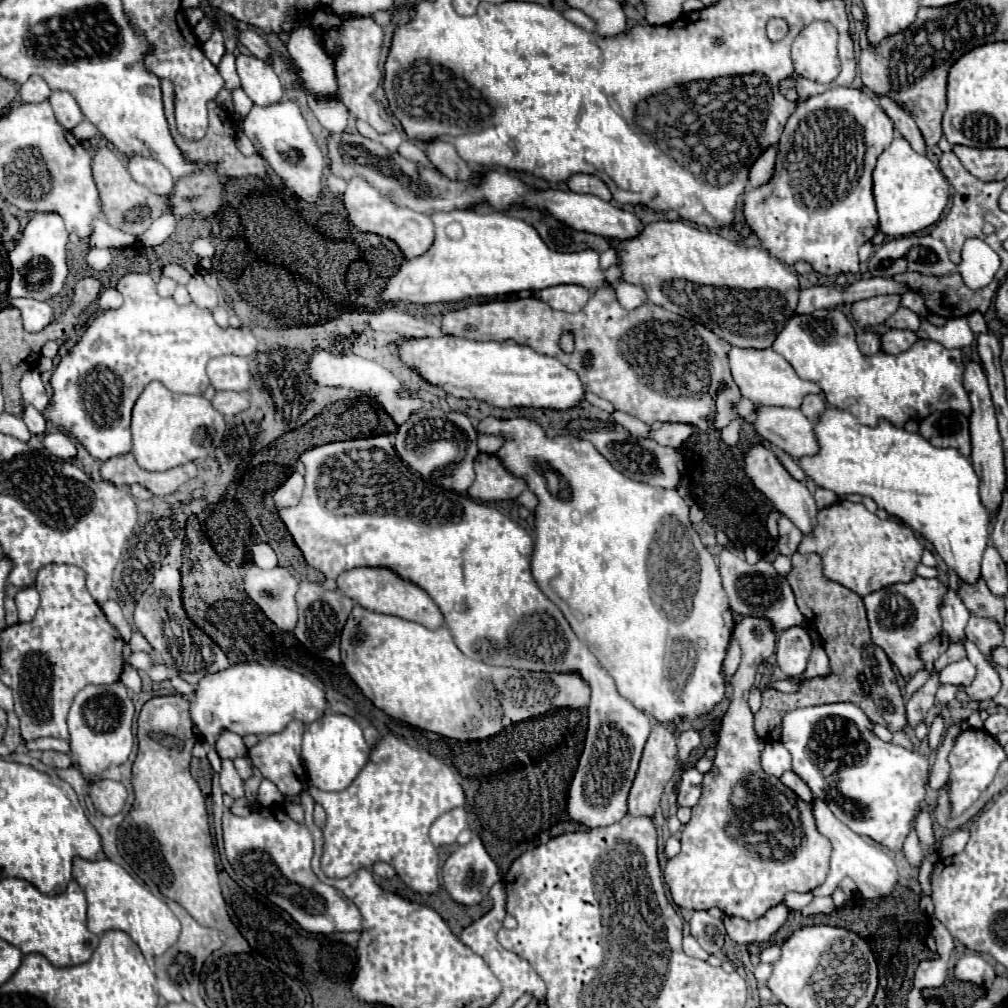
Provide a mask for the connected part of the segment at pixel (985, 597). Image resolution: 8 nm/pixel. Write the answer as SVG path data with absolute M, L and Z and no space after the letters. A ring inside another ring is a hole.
M979 580L973 586L961 582L959 596L973 616L985 616L989 620L997 620L1001 630L1005 628L1005 602L993 596L983 580Z

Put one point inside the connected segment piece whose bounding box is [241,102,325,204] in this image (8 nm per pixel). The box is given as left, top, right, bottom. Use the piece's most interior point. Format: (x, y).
(281, 136)

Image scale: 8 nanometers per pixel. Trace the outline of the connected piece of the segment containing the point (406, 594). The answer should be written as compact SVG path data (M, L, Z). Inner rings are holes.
M353 568L349 572L343 572L337 578L337 584L345 596L349 596L355 604L381 614L393 614L403 620L417 622L429 630L443 626L443 614L435 606L435 602L429 598L427 592L423 592L419 586L401 580L397 574L393 574L387 568Z

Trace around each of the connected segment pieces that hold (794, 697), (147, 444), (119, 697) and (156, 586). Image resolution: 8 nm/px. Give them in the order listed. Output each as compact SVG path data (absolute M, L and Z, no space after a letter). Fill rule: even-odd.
M793 554L793 570L787 576L797 606L801 614L811 624L813 612L813 628L817 630L823 648L831 660L833 674L827 678L815 678L801 684L797 692L785 694L777 690L763 690L761 710L755 714L755 732L765 742L779 740L779 726L785 712L805 706L817 704L833 704L833 702L851 702L857 704L873 724L887 726L891 732L899 732L905 728L905 702L901 698L899 686L895 684L895 674L891 662L883 648L877 648L871 642L865 606L861 596L851 592L849 588L825 578L821 568L821 558L817 554Z
M151 382L133 406L133 456L143 470L169 470L199 458L205 458L221 446L225 434L223 416L213 410L211 402L203 396L175 394L161 382Z
M121 682L109 686L85 686L73 700L67 716L71 760L83 772L87 782L95 782L101 774L113 766L123 764L133 750L133 702ZM89 714L89 722L87 722Z
M163 566L155 574L147 592L137 602L137 608L133 612L133 624L147 638L147 642L153 646L153 650L163 658L167 668L177 670L177 674L183 680L197 686L201 676L229 668L229 660L227 660L225 652L185 616L185 612L181 608L179 578L181 576L179 576L177 566Z

